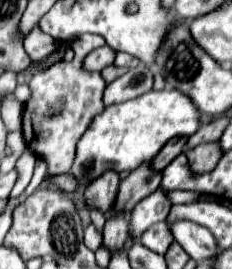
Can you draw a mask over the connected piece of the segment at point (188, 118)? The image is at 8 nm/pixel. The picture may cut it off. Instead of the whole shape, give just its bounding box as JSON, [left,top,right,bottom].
[71,89,199,193]

